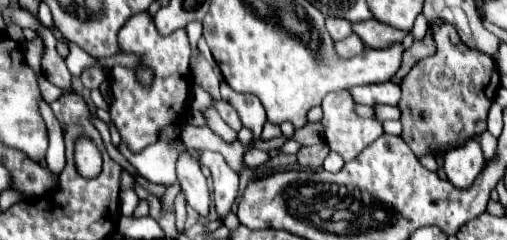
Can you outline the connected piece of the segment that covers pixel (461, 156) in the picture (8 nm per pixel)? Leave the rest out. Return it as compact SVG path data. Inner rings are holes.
M472 140L456 150L450 150L444 156L444 172L446 172L448 182L462 190L468 188L476 180L482 166L484 166L482 150Z

